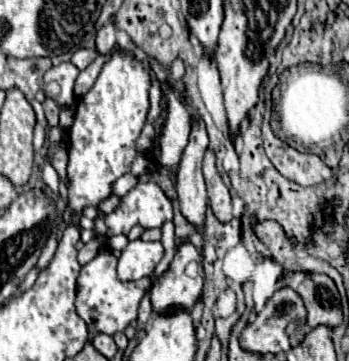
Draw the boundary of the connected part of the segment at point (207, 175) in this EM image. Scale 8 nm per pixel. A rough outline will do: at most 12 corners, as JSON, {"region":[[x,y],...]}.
{"region":[[206,150],[204,180],[210,208],[220,222],[230,222],[230,192],[216,172],[214,154]]}

